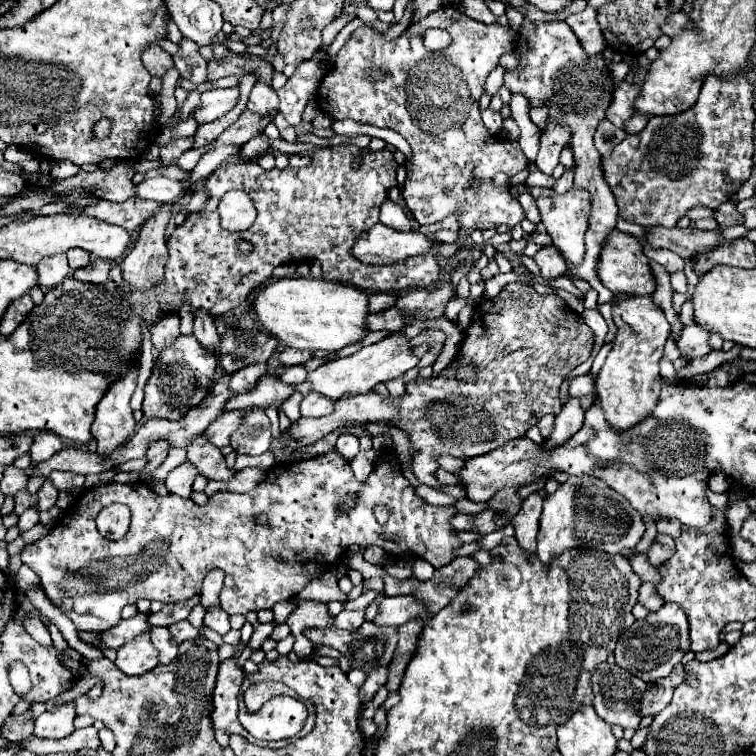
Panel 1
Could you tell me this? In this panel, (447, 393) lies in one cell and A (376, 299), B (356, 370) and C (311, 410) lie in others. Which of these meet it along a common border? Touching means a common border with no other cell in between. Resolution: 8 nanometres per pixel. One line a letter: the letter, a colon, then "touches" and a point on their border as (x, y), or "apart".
A: apart
B: touches (351, 395)
C: touches (322, 416)

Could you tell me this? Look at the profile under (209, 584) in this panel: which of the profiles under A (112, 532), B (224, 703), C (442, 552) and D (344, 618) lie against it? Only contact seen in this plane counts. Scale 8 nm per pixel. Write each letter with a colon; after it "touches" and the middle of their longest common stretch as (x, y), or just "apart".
A: apart
B: apart
C: touches (223, 583)
D: apart

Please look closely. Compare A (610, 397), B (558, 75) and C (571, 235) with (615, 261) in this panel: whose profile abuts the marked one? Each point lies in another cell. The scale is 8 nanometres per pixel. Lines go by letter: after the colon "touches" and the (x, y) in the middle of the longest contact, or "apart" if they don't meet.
A: touches (633, 296)
B: touches (599, 263)
C: apart

